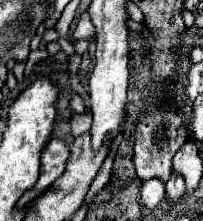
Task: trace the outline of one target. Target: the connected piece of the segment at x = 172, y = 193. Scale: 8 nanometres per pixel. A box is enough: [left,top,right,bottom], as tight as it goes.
[165,173,185,205]

